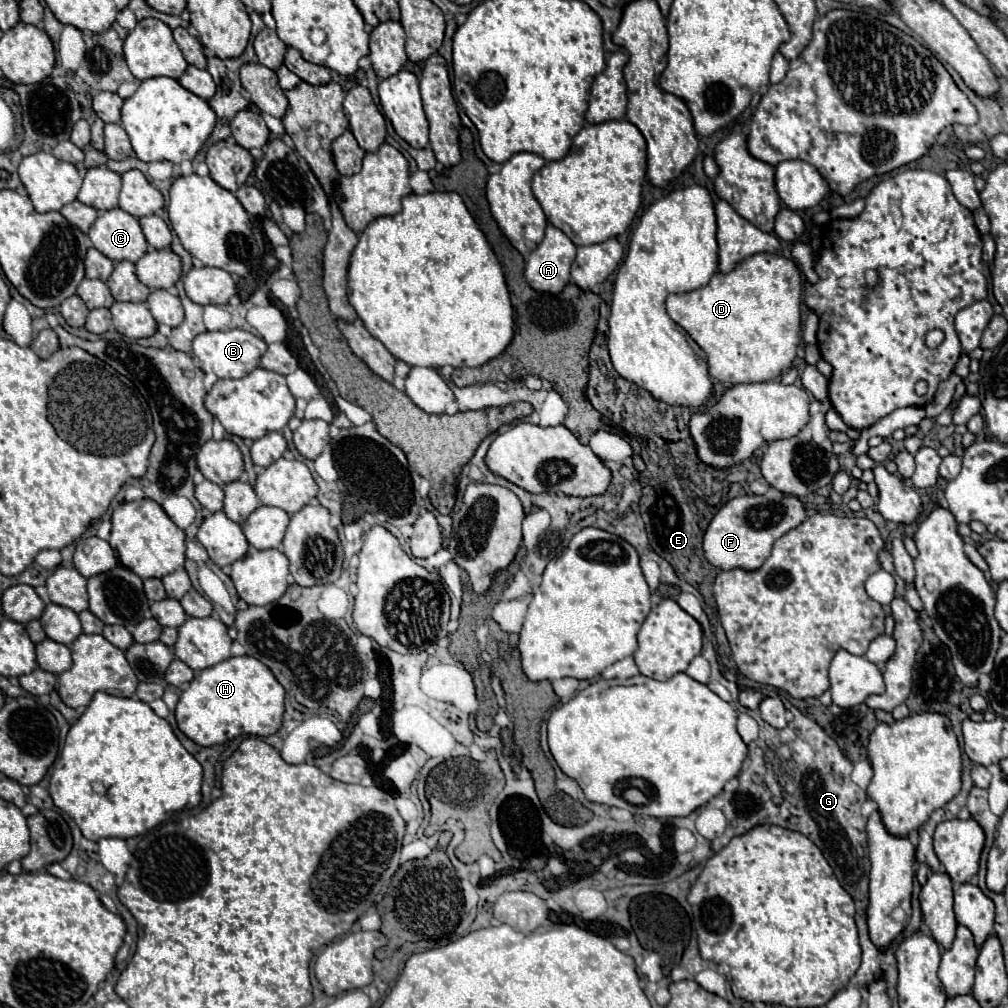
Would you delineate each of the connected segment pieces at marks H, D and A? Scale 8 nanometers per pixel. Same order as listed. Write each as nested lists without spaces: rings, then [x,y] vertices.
[[[251,655],[229,657],[195,675],[179,697],[175,717],[179,729],[197,745],[209,747],[239,735],[267,737],[279,731],[285,711],[285,689],[271,669]]]
[[[757,253],[737,263],[731,273],[717,271],[701,289],[669,295],[667,313],[707,353],[713,379],[729,385],[777,381],[791,367],[801,341],[801,287],[803,277],[795,261],[777,253]]]
[[[547,225],[543,241],[531,251],[525,267],[525,279],[535,291],[561,293],[570,283],[570,269],[577,247],[557,227]]]

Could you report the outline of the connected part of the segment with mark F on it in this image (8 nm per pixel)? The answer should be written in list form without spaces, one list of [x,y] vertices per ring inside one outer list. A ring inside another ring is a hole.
[[[743,495],[729,499],[709,523],[703,537],[705,559],[719,569],[759,569],[771,555],[773,543],[805,521],[805,505],[793,495]]]

